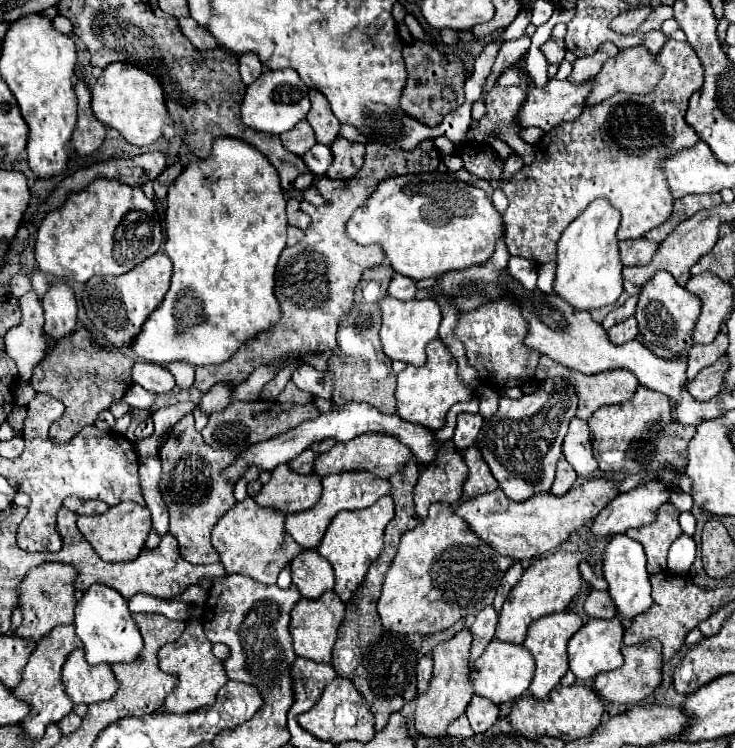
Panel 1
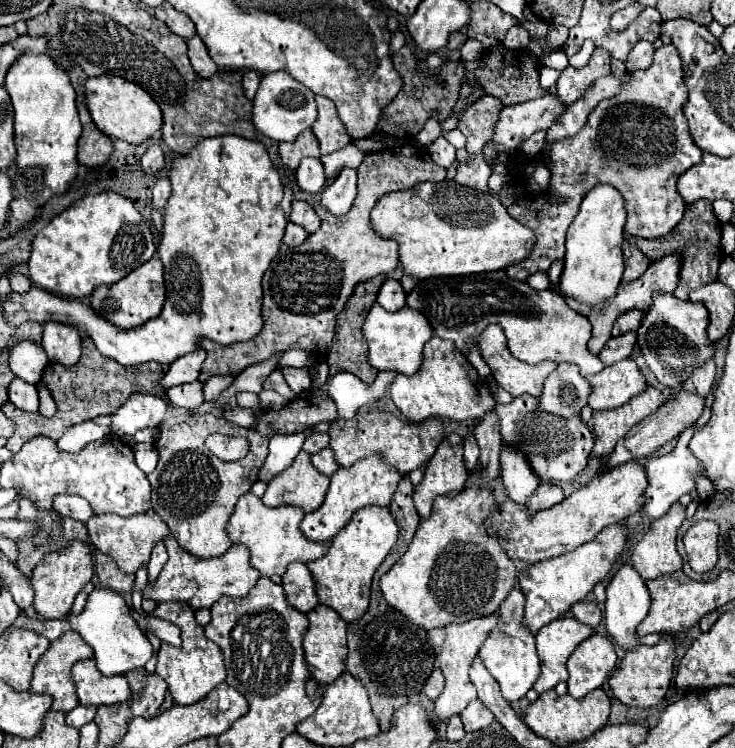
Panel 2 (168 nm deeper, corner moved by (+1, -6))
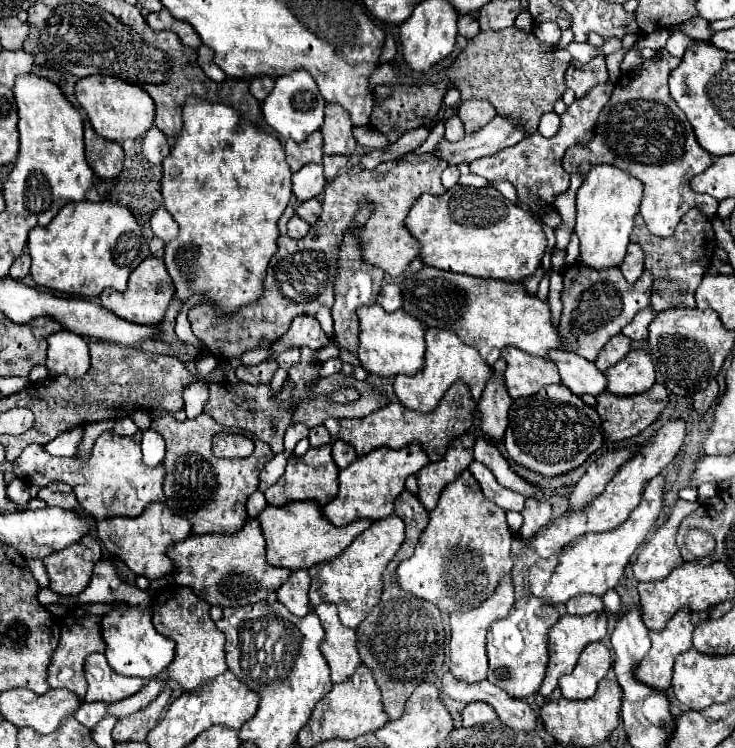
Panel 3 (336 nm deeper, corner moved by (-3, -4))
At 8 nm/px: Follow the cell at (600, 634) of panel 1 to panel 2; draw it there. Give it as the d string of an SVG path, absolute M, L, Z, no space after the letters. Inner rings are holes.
M590 636L584 640L568 660L568 694L572 698L584 698L614 672L616 652L608 638Z

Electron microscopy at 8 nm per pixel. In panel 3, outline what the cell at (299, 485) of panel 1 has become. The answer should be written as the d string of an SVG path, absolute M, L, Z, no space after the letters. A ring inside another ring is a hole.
M330 444L320 446L320 448L308 448L308 452L304 456L290 456L286 472L280 476L280 480L276 484L272 484L264 496L266 502L272 506L284 506L288 502L294 500L312 500L318 506L328 504L336 492L338 492L338 466L334 466L334 460L330 456Z

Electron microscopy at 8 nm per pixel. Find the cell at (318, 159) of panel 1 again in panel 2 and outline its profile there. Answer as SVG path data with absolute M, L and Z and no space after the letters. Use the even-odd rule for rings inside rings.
M306 158L302 160L302 164L296 170L296 184L300 186L300 190L304 192L320 192L324 188L326 176L324 176L324 168L322 162L318 158Z

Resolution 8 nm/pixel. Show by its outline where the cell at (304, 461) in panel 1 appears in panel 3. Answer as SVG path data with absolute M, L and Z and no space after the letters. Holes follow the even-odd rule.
M334 440L332 442L332 458L334 458L336 466L342 470L356 460L356 454L354 454L354 448L350 444L346 444L342 440Z

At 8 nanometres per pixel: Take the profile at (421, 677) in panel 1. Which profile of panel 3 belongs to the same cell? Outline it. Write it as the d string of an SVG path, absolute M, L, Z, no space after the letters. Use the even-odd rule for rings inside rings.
M450 672L444 674L442 678L442 692L450 696L452 700L460 702L486 702L490 704L498 718L512 730L534 730L536 728L536 714L524 700L510 698L502 688L490 684L488 680L480 684L464 684L458 682Z

